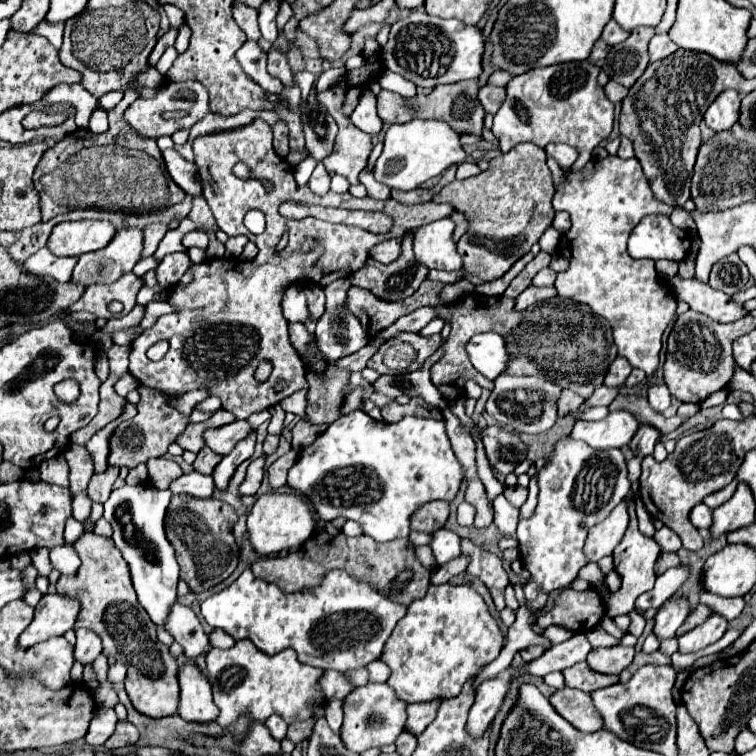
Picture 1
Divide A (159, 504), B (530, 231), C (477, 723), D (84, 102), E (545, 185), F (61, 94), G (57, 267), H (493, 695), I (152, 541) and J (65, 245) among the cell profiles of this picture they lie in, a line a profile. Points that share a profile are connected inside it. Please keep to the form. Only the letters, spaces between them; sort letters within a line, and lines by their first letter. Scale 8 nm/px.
A I
B E
C H
D F
G
J

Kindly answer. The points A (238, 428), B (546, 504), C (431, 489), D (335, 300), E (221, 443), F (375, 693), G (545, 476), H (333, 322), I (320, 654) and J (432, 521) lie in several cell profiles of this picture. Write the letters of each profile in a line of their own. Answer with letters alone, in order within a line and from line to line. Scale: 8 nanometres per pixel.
A E
B G
C
D H
F
I
J

